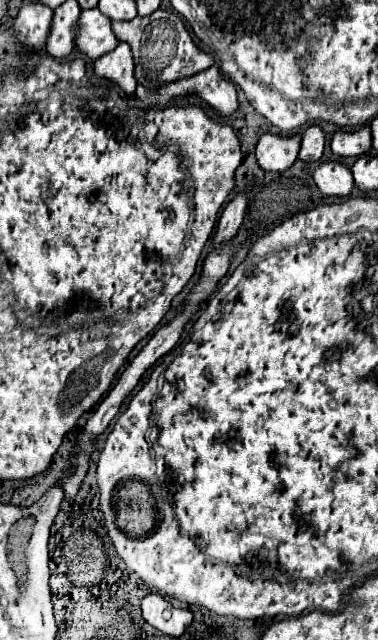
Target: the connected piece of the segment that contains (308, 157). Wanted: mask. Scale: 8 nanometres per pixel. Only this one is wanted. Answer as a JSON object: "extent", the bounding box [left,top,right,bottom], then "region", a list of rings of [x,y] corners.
{"extent":[300,124,324,162],"region":[[[310,124],[306,132],[302,134],[302,144],[300,144],[300,158],[306,162],[314,162],[322,156],[324,152],[324,132],[318,124]]]}

